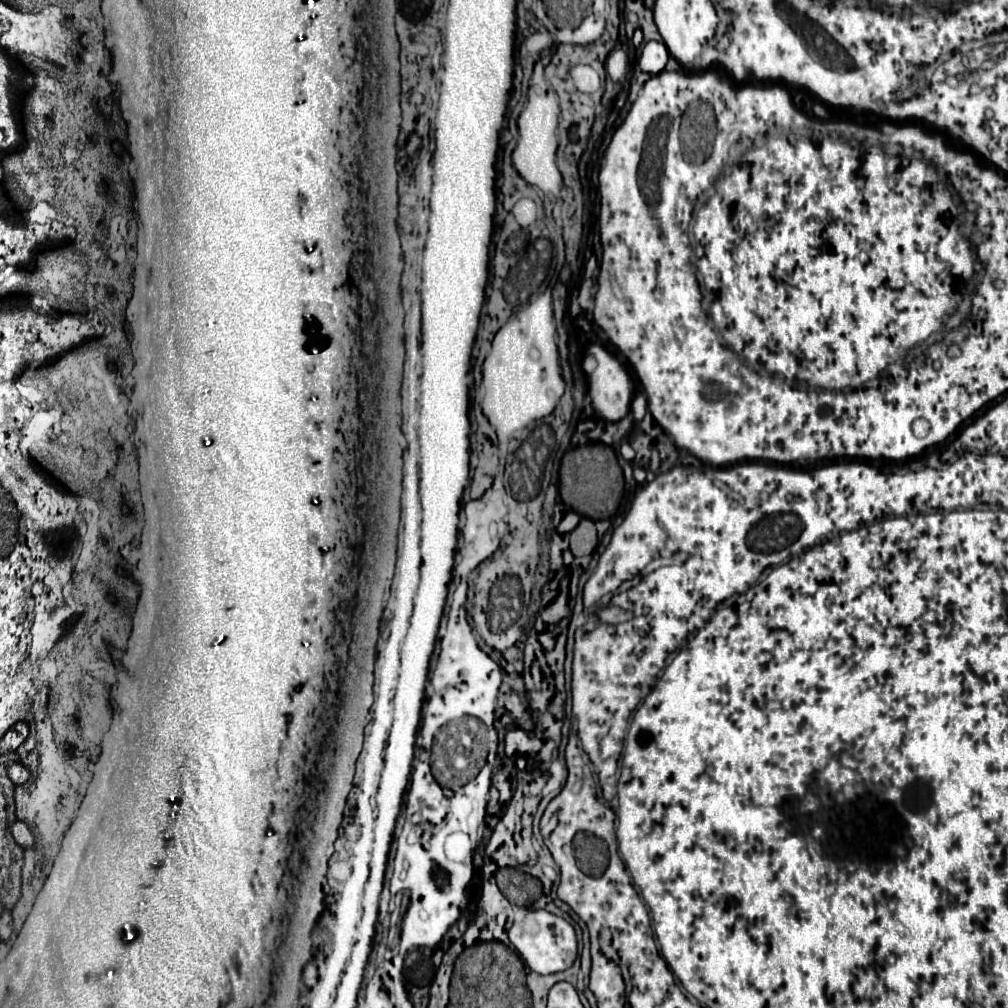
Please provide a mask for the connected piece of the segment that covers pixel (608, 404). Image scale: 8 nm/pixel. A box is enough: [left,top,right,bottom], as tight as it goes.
[587,345,633,421]

